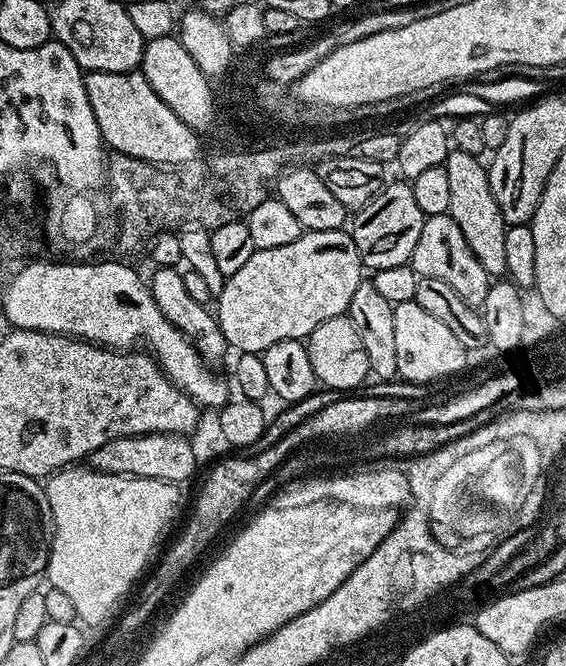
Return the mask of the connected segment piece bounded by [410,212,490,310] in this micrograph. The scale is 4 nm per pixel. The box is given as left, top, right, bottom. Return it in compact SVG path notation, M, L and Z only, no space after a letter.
M447 212L424 217L422 234L414 248L410 267L417 277L438 278L438 282L446 282L446 286L454 289L462 302L466 302L471 308L483 309L490 283L488 271L482 266L482 262L478 262L474 250L470 250L470 242L466 242L458 222L454 222L454 218Z

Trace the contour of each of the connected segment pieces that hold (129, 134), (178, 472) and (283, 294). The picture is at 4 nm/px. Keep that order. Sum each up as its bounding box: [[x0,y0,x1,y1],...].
[[84,72,201,166],[86,432,198,486],[214,228,366,354]]

